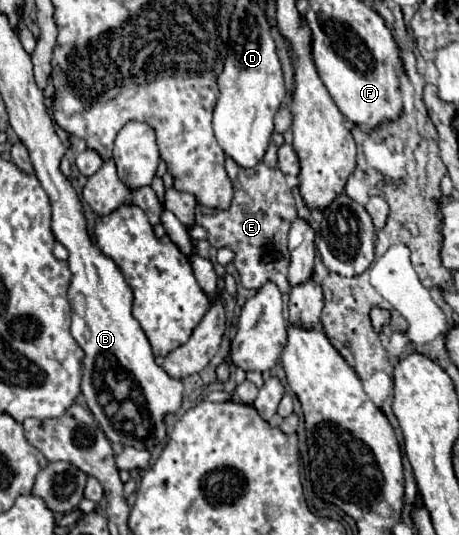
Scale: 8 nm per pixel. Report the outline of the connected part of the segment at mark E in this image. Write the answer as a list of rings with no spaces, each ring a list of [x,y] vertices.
[[[231,157],[225,159],[225,169],[235,187],[231,207],[227,211],[219,211],[197,205],[195,221],[207,229],[207,241],[215,249],[229,247],[235,253],[233,265],[247,289],[261,289],[267,281],[275,281],[281,293],[289,293],[291,285],[287,281],[287,273],[291,253],[287,247],[287,233],[297,217],[297,209],[293,191],[285,181],[285,173],[279,167],[267,167],[263,161],[251,169],[243,169],[241,165],[235,165]]]

